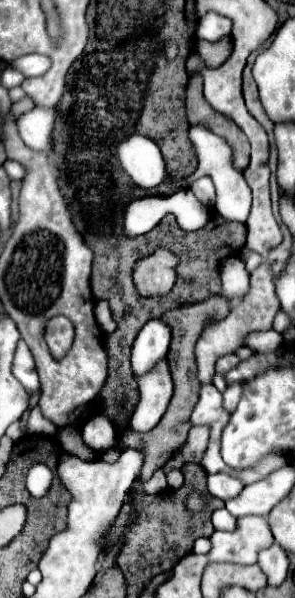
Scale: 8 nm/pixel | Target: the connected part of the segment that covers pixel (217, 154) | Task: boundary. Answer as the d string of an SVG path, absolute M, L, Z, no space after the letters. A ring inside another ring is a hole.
M192 124L188 134L190 134L190 142L192 142L192 146L196 150L196 156L198 156L198 168L192 174L194 178L190 176L190 178L178 180L176 186L178 188L188 188L198 178L208 176L216 186L216 210L218 210L218 214L227 222L242 222L244 224L248 214L250 214L252 194L250 194L250 188L248 188L242 172L236 170L234 164L232 164L232 148L230 148L230 144L222 136L210 132L210 128L204 126L204 124Z

